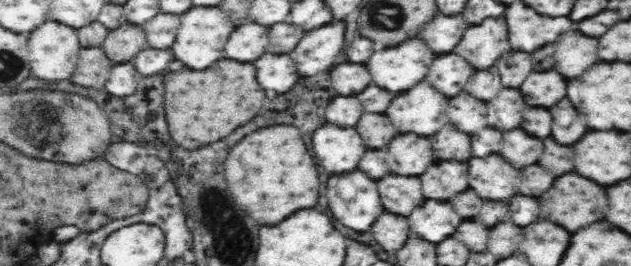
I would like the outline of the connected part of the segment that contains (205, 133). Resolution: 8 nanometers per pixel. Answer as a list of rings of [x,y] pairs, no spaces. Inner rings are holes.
[[[232,59],[216,61],[204,71],[172,71],[164,75],[164,109],[168,131],[182,149],[198,149],[230,135],[236,127],[256,117],[264,89],[256,83],[256,67]]]

